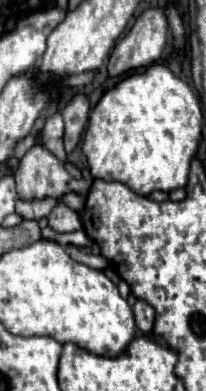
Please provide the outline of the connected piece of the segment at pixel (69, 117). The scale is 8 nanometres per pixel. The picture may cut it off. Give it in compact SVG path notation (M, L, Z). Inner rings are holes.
M78 94L74 96L66 108L62 110L62 118L64 118L64 148L66 148L66 154L70 154L82 132L84 132L84 126L88 122L88 110L90 110L90 104L88 104L88 98L84 94Z

